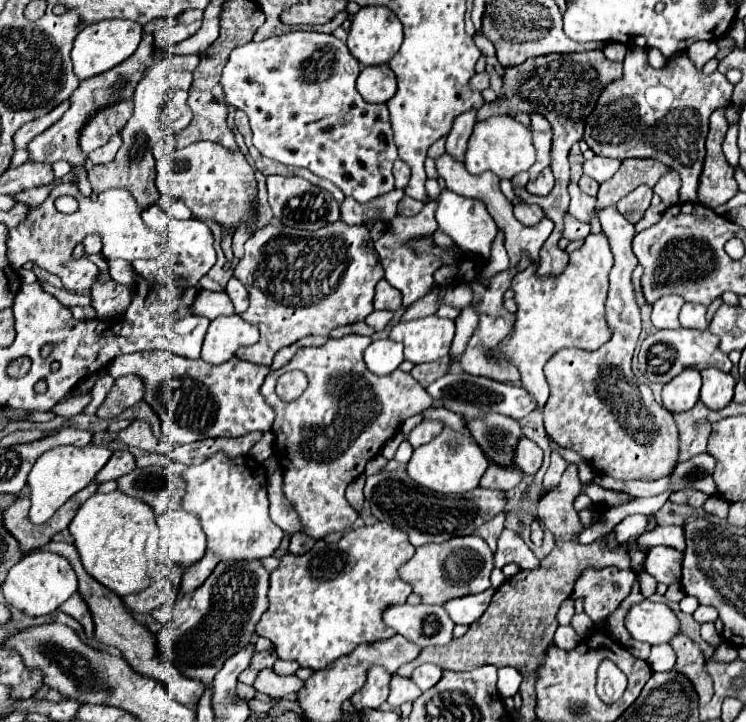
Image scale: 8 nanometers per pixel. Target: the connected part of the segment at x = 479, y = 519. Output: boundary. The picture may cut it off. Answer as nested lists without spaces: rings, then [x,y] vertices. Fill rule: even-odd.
[[[405,469],[369,475],[365,483],[365,499],[371,503],[371,513],[379,521],[387,521],[397,529],[405,531],[413,547],[421,547],[427,543],[443,543],[453,537],[471,535],[479,525],[503,513],[507,503],[503,491],[491,491],[481,487],[457,495],[433,493],[431,489],[415,483]]]

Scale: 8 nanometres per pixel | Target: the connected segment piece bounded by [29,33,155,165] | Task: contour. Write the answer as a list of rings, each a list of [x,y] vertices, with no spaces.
[[[149,33],[143,35],[143,41],[139,45],[139,49],[127,59],[123,61],[123,65],[115,65],[115,69],[109,69],[107,73],[99,73],[99,77],[91,77],[87,81],[81,81],[81,85],[75,89],[75,93],[71,95],[71,105],[69,111],[55,123],[51,125],[47,131],[43,131],[41,135],[37,135],[29,149],[31,149],[31,161],[47,161],[47,163],[55,163],[59,159],[69,161],[71,165],[85,165],[87,155],[79,149],[79,135],[83,125],[87,125],[87,121],[105,107],[111,107],[119,101],[127,101],[133,97],[135,85],[143,79],[145,71],[155,63],[155,45],[153,41],[149,43]]]

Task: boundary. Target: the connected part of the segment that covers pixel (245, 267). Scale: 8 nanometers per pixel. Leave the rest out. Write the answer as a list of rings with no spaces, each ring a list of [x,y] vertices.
[[[265,225],[245,243],[245,257],[233,269],[247,293],[249,309],[241,315],[245,321],[253,323],[261,331],[261,339],[251,347],[237,349],[237,357],[255,365],[271,365],[273,355],[307,335],[329,335],[335,327],[365,321],[373,311],[375,285],[383,279],[383,267],[379,265],[379,255],[369,239],[369,229],[365,225],[327,225],[317,231],[297,231],[285,225]]]

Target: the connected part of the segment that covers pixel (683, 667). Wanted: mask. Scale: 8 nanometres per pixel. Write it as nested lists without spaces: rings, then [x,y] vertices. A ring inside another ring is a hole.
[[[677,633],[669,643],[677,653],[675,669],[679,669],[683,675],[687,675],[693,681],[695,691],[699,695],[699,705],[707,705],[713,697],[713,679],[705,669],[703,651],[685,633]]]

